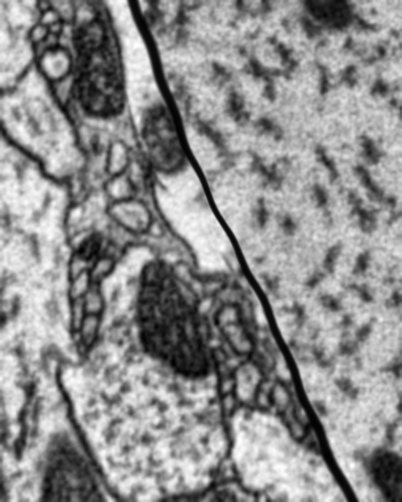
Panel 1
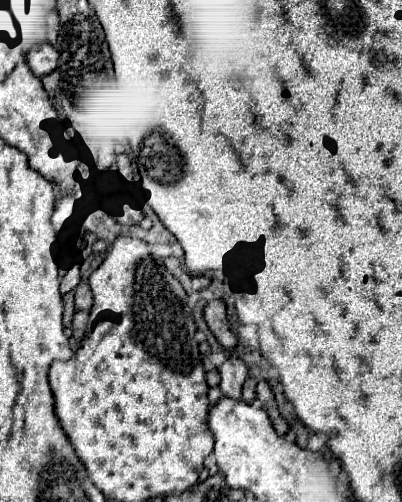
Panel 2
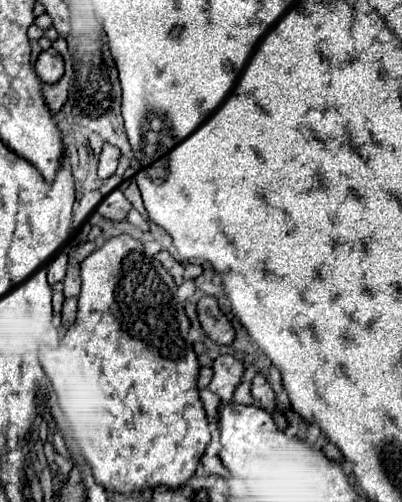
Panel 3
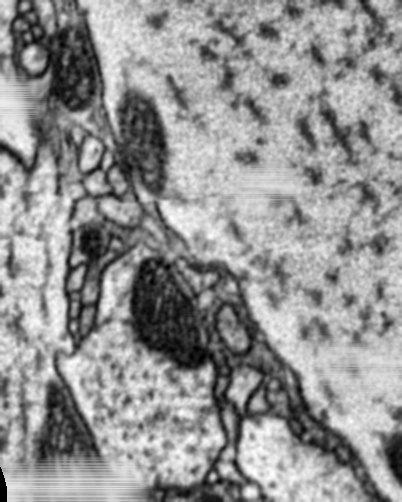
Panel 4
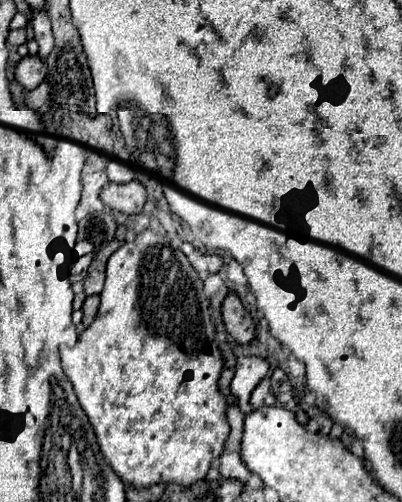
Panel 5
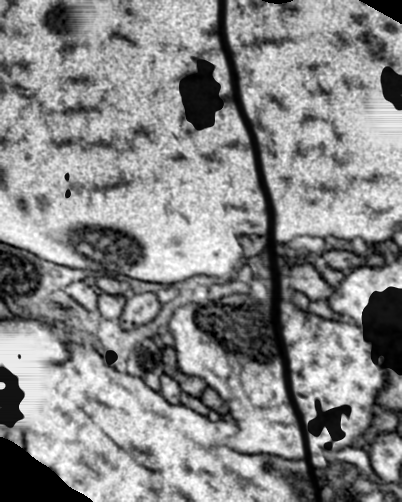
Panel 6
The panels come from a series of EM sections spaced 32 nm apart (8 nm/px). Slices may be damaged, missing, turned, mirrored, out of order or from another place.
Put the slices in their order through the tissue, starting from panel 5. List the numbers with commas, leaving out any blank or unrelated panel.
5, 4, 3, 6, 1, 2

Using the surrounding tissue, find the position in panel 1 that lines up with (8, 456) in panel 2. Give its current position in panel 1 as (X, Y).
(18, 462)

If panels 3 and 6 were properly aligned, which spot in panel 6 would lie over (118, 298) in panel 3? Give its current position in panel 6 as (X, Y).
(232, 350)

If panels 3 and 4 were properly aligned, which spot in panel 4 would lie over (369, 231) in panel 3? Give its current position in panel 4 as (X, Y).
(384, 237)

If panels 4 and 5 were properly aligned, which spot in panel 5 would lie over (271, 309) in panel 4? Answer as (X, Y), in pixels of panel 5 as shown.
(276, 297)

